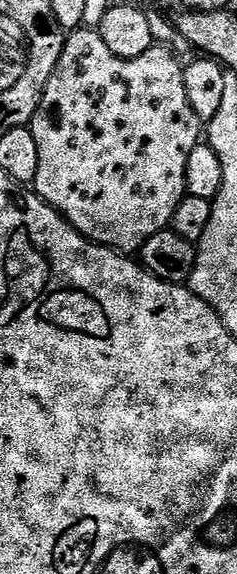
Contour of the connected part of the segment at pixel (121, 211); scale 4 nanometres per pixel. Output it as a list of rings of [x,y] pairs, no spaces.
[[[81,26],[67,33],[58,66],[54,66],[50,82],[46,82],[46,90],[30,125],[34,142],[38,142],[38,174],[34,191],[52,209],[59,212],[74,230],[78,230],[93,244],[100,244],[121,254],[136,254],[146,241],[154,238],[154,234],[165,231],[172,223],[174,210],[186,194],[186,162],[190,162],[190,150],[194,150],[194,146],[202,140],[202,121],[198,114],[194,114],[190,98],[186,98],[184,69],[170,49],[153,46],[138,58],[118,58],[118,54],[113,54],[106,42],[102,42],[99,31],[95,27],[88,27]]]

